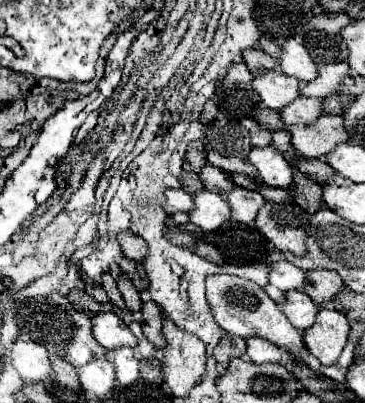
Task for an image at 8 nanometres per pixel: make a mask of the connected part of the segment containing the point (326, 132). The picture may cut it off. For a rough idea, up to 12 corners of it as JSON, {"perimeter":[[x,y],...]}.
{"perimeter":[[321,116],[315,126],[291,126],[291,144],[319,158],[347,142],[341,116]]}

